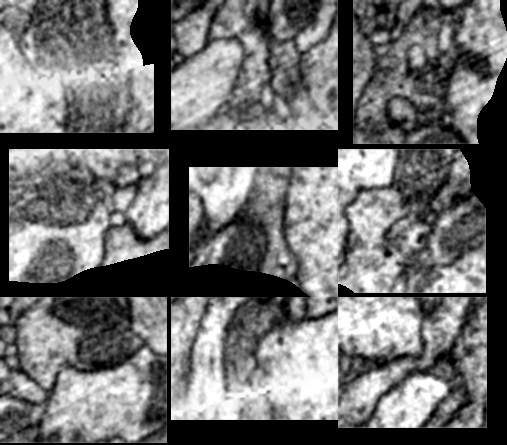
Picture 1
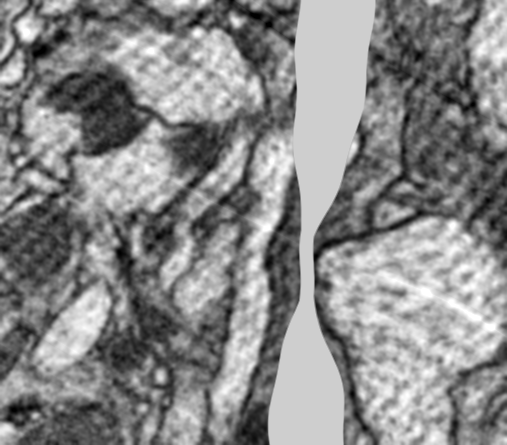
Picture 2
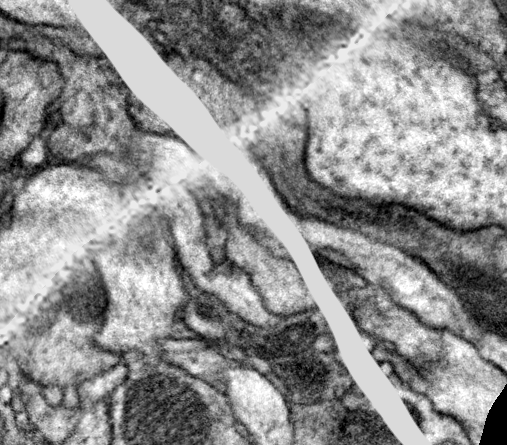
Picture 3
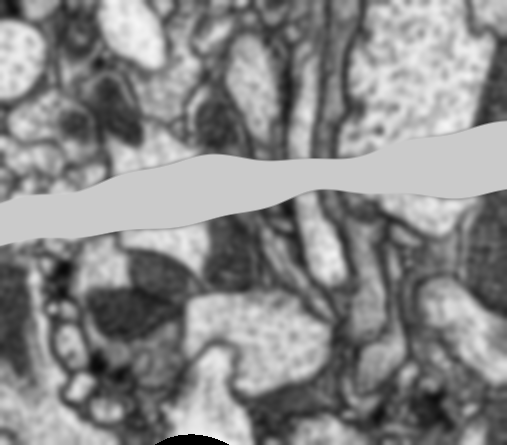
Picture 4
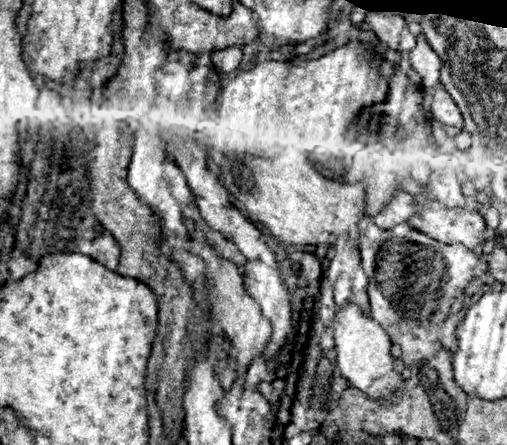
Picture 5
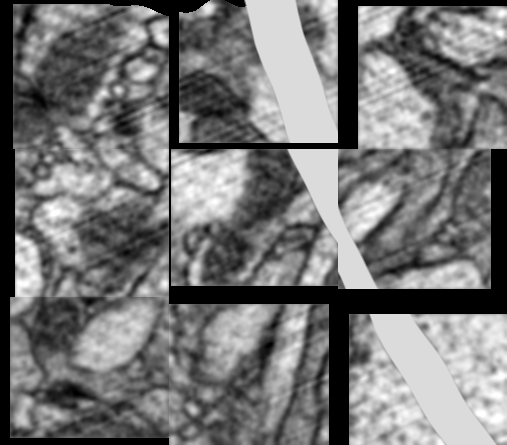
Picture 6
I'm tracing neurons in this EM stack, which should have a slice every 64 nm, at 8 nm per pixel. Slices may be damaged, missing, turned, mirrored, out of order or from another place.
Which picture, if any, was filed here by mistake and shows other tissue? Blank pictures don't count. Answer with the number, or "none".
none

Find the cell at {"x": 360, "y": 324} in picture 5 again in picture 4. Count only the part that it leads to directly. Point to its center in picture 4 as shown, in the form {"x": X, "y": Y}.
{"x": 134, "y": 32}

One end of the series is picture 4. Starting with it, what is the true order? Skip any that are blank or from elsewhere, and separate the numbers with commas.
4, 6, 1, 2, 3, 5

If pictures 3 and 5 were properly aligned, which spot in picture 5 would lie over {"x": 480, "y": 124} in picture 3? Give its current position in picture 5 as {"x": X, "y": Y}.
{"x": 42, "y": 420}

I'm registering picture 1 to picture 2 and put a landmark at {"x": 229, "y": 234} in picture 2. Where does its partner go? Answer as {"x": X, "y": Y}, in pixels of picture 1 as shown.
{"x": 197, "y": 303}

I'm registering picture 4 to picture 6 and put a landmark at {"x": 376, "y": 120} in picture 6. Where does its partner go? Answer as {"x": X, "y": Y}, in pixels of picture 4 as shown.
{"x": 263, "y": 333}

